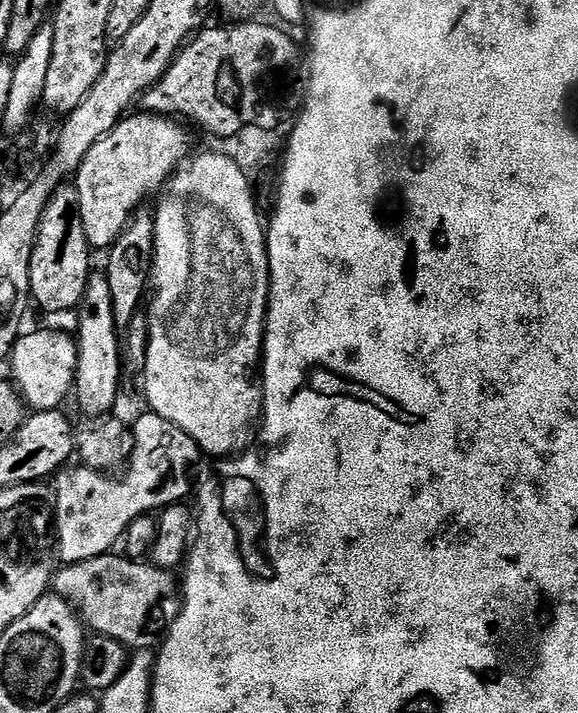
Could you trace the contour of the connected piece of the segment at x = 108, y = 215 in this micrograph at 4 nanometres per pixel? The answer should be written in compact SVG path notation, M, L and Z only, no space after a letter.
M155 114L139 115L129 115L116 124L110 134L94 142L90 154L82 158L82 166L76 171L74 187L78 190L89 249L111 248L136 209L163 189L176 167L189 155L189 129L183 123Z

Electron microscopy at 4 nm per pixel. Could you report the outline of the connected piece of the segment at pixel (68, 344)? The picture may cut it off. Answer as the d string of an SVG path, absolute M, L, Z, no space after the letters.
M44 328L41 332L25 331L12 348L10 365L12 376L24 403L29 409L54 411L73 395L76 382L76 342L64 332L51 332Z

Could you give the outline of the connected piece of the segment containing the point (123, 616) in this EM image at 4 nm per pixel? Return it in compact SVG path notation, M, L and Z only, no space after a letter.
M123 554L90 558L86 562L69 564L61 569L52 578L55 595L68 601L75 608L76 615L93 633L117 639L128 650L157 647L158 640L152 637L148 623L152 620L152 611L175 588L177 591L177 577L175 580L172 577L175 575L169 569L157 568L151 562L130 560Z

